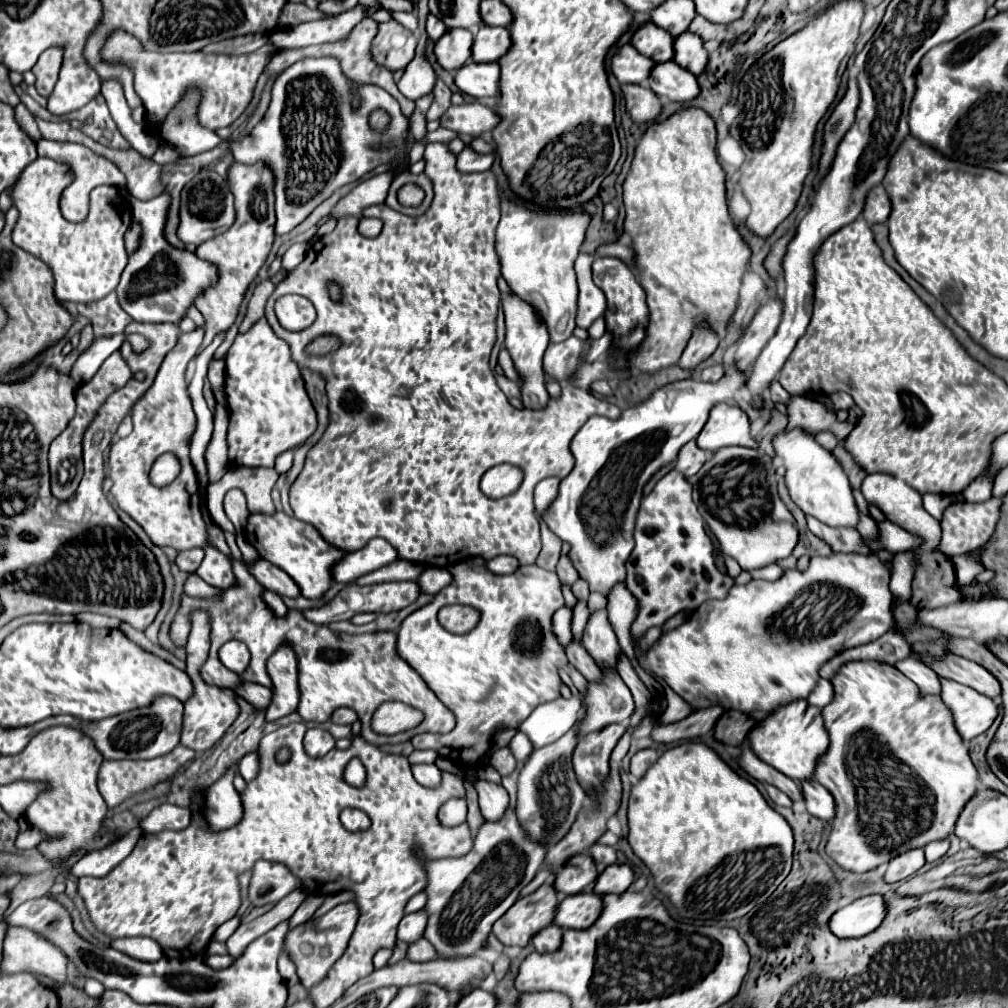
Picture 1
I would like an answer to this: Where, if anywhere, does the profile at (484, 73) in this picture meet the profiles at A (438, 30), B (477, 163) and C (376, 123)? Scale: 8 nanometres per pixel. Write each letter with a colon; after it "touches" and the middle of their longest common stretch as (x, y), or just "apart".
A: apart
B: apart
C: apart

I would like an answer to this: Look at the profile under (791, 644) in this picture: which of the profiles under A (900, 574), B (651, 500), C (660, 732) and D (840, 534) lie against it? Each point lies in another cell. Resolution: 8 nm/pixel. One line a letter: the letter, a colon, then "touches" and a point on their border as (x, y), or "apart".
A: touches (889, 585)
B: touches (713, 598)
C: touches (709, 707)
D: touches (851, 550)

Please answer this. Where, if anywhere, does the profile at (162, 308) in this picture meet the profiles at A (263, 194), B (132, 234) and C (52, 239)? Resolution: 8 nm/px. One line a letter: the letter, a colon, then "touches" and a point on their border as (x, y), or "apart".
A: touches (218, 278)
B: touches (140, 236)
C: touches (121, 273)

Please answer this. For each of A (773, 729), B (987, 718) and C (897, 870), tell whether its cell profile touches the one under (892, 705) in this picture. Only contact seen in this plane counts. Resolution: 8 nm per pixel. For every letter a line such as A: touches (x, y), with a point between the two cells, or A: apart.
A: touches (828, 744)
B: touches (953, 719)
C: touches (905, 851)

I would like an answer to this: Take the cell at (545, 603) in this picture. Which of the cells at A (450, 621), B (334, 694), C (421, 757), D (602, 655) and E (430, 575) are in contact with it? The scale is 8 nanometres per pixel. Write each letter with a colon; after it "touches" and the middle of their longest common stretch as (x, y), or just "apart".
A: touches (458, 604)
B: touches (430, 689)
C: touches (429, 749)
D: apart
E: touches (449, 583)

